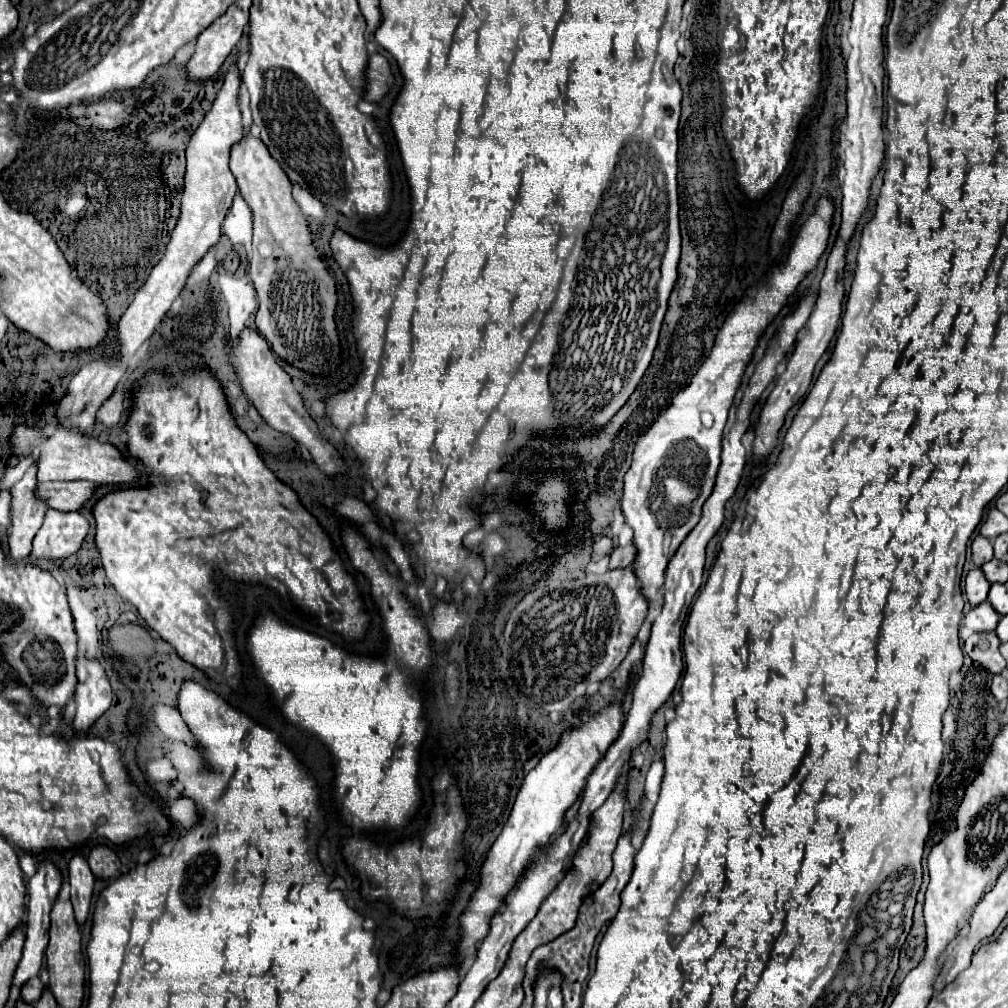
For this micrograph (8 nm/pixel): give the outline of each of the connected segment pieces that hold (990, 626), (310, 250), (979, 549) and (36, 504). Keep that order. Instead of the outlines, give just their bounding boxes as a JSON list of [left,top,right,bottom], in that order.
[[964,600,1000,632],[230,134,340,374],[970,536,992,566],[8,464,48,562]]

